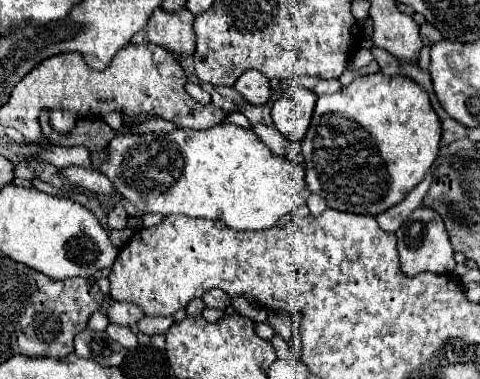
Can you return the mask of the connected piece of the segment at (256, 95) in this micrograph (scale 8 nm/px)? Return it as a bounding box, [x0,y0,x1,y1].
[234,71,270,105]

